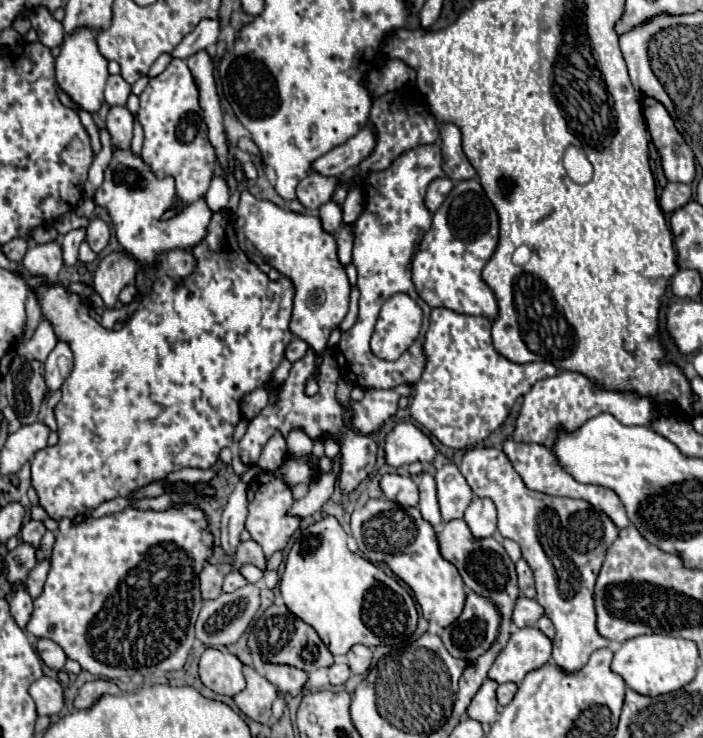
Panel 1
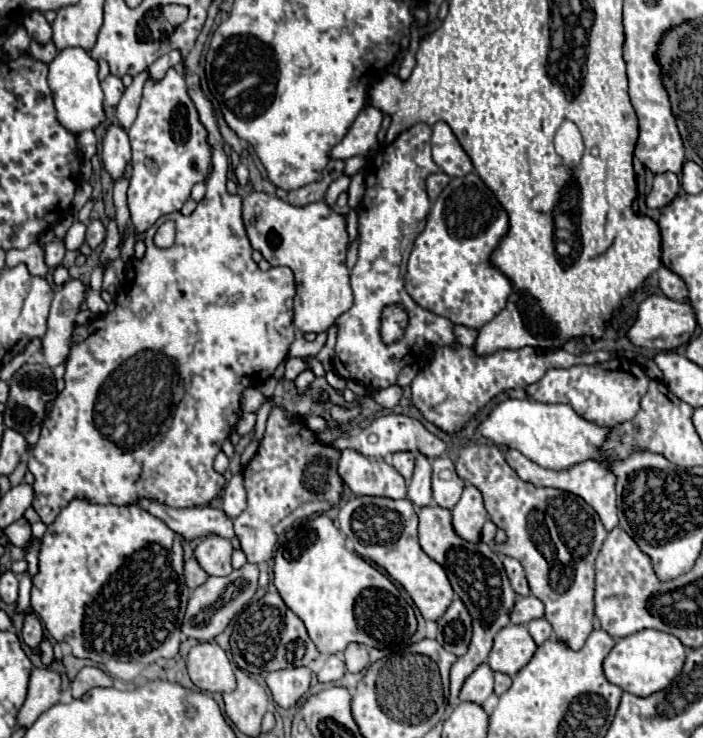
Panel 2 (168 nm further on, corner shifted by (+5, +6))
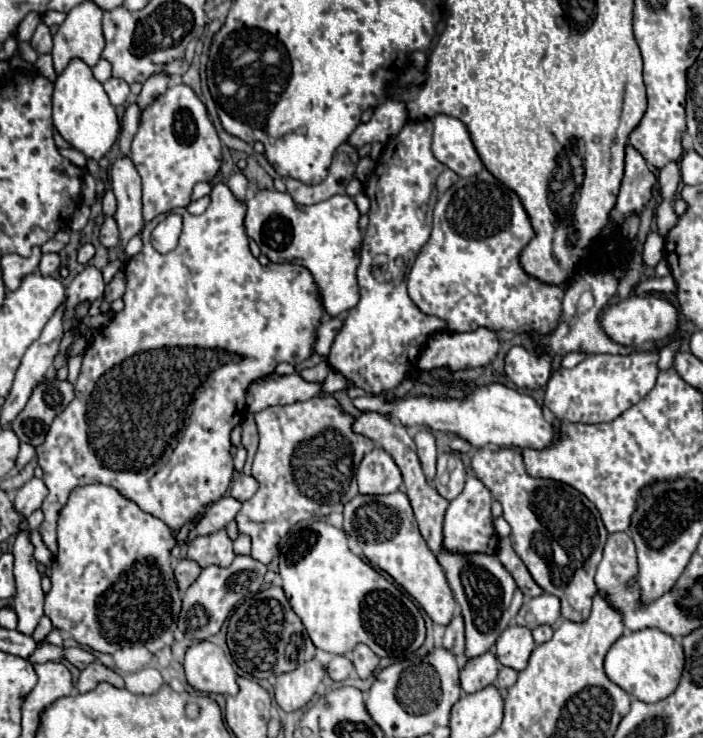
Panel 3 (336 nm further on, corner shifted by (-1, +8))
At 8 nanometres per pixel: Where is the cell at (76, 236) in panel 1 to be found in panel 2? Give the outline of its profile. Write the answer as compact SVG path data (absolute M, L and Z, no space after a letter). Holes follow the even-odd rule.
M52 240L50 244L46 244L46 248L44 248L44 262L46 262L46 266L50 270L60 266L62 258L64 258L64 252L66 252L66 248L64 248L62 240Z

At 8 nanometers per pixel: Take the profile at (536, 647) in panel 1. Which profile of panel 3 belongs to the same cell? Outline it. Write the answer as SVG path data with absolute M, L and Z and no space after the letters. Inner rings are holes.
M512 624L500 634L496 642L496 658L508 668L524 670L534 648L536 644L532 632L524 626Z

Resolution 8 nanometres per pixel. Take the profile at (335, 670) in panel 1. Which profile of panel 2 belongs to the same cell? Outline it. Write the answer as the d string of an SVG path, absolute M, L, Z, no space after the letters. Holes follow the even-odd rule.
M330 656L324 664L324 668L318 672L320 682L336 682L346 674L346 664L342 656Z

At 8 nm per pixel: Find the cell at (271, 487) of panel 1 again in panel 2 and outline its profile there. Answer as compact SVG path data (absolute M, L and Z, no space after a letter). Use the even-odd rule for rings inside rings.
M272 406L260 448L244 468L248 508L234 518L234 532L248 562L268 562L274 556L276 538L284 528L298 518L324 514L342 502L344 482L338 474L338 462L340 450L332 444L322 444L304 418Z

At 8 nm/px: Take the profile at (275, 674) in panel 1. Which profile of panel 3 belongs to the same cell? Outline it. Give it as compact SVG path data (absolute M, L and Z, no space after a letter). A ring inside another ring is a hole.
M316 658L300 664L292 672L280 674L274 686L278 706L286 712L294 712L306 706L316 694L316 688L322 682L322 678L324 678L324 666Z

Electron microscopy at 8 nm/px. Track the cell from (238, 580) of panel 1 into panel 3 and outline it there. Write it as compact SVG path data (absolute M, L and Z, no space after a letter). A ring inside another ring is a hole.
M226 530L214 532L210 536L198 536L188 546L188 558L198 562L202 568L212 564L226 568L232 564L234 556L232 540L226 536Z

